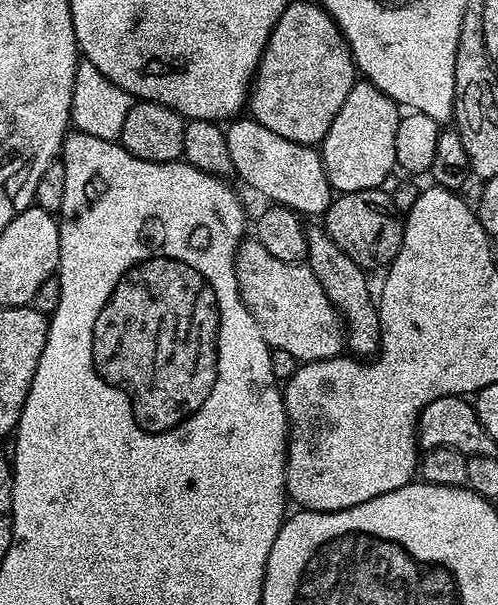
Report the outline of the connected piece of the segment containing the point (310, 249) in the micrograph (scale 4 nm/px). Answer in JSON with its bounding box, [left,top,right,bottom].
[305,225,381,357]

